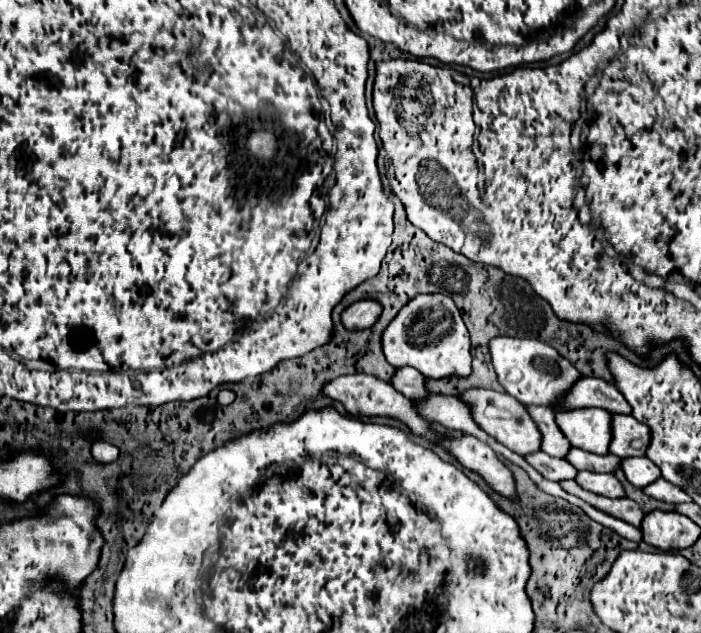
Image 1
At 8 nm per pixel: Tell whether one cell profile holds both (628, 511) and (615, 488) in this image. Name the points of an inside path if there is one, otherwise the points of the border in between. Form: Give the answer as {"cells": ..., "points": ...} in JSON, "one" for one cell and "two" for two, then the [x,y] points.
{"cells":"two","points":[[575,479],[575,481],[582,488],[584,488],[584,490],[589,490],[594,494],[600,496],[607,496],[609,499],[620,499],[625,497]]}

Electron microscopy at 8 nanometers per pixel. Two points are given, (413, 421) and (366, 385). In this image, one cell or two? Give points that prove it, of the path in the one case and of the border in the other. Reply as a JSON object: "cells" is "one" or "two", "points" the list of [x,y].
{"cells":"one","points":[[394,394]]}

